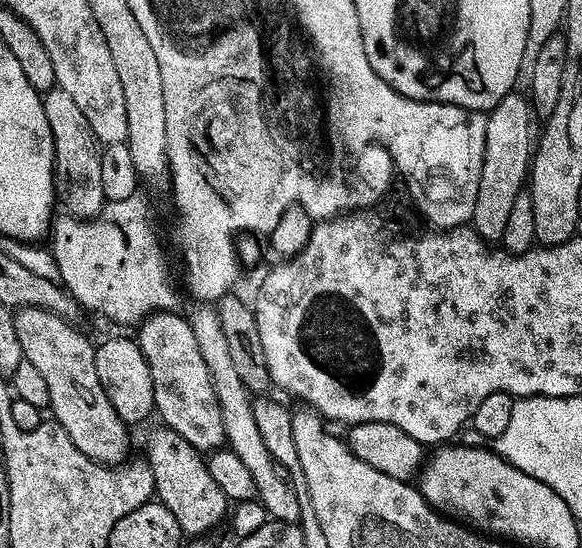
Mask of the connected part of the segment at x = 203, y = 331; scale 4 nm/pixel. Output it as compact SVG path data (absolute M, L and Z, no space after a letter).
M205 302L198 303L196 307L198 308L193 313L188 313L187 319L191 330L195 332L199 351L203 354L203 360L213 379L219 410L222 411L223 430L228 447L232 448L235 454L239 454L239 462L243 462L243 466L247 466L247 470L255 482L256 499L260 500L266 513L274 520L283 520L288 524L298 523L301 518L299 501L291 484L281 476L282 481L277 477L277 472L279 474L278 465L263 444L262 435L259 434L259 429L255 426L251 394L240 380L238 371L235 370L234 360L231 359L230 351L227 350L226 335L221 329L216 307Z

